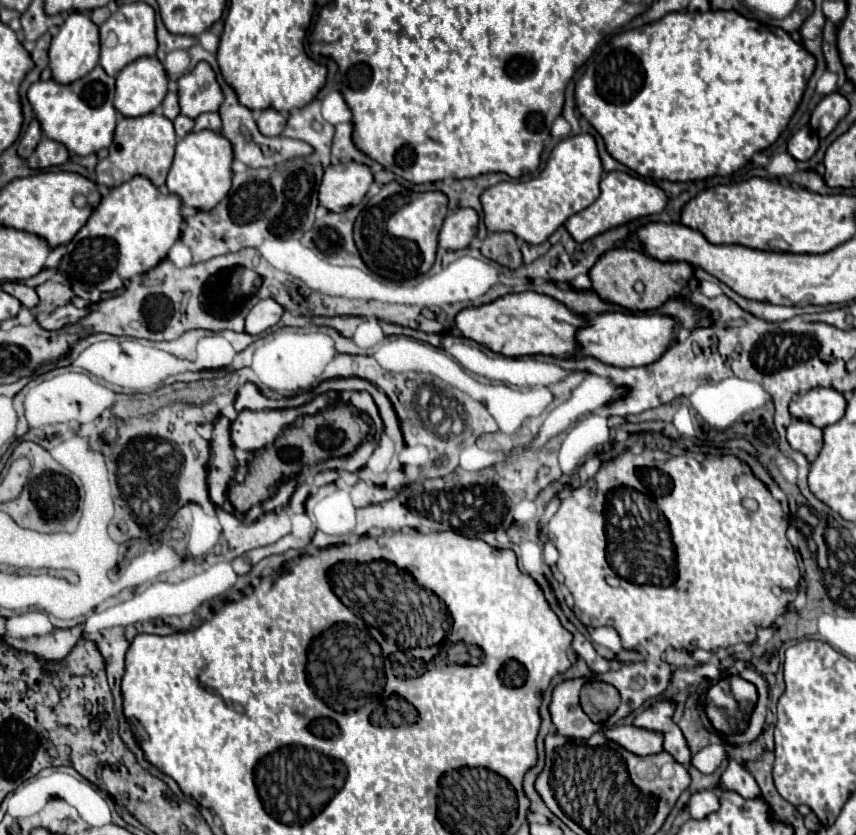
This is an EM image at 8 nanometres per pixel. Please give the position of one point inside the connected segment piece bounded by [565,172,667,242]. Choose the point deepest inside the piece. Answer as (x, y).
(623, 198)

